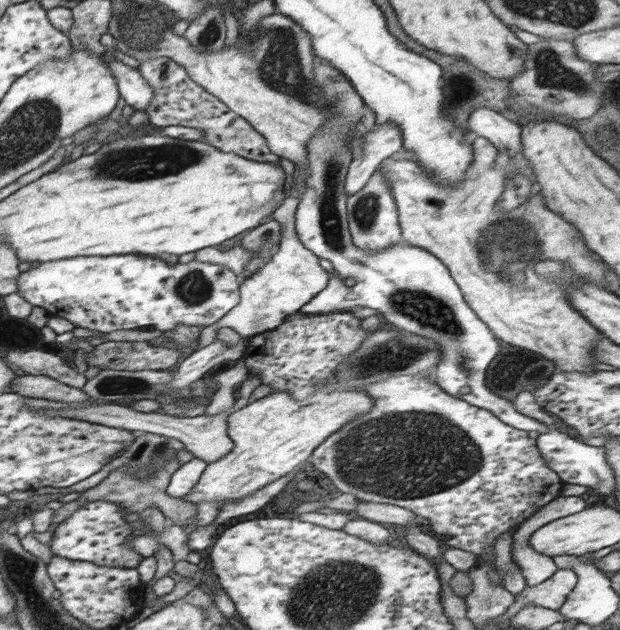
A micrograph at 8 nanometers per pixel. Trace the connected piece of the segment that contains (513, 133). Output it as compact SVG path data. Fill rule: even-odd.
M486 107L472 111L468 123L475 134L488 138L499 151L508 151L508 155L520 157L522 127L519 124Z

